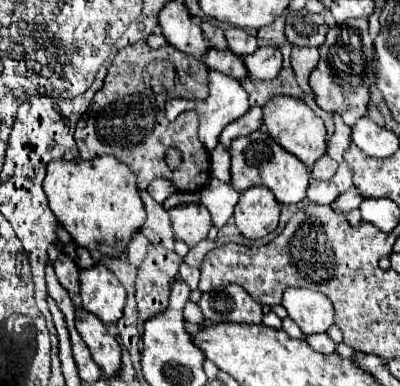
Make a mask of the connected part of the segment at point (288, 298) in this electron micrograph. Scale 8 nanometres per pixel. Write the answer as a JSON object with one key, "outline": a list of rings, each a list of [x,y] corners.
{"outline":[[[287,288],[283,292],[283,308],[303,334],[325,332],[333,324],[333,304],[321,292],[305,288]]]}

